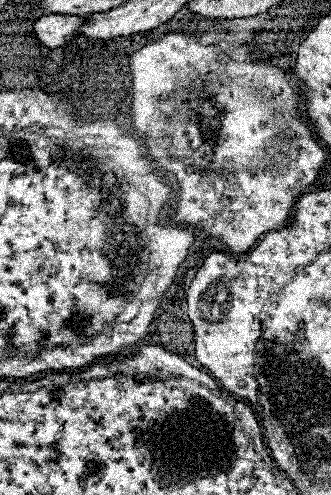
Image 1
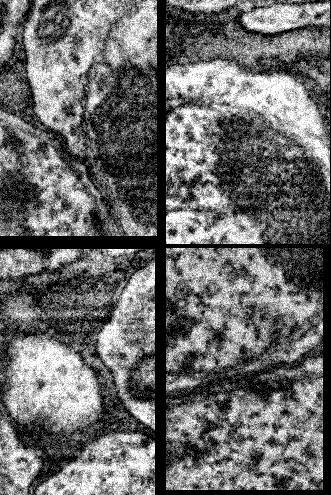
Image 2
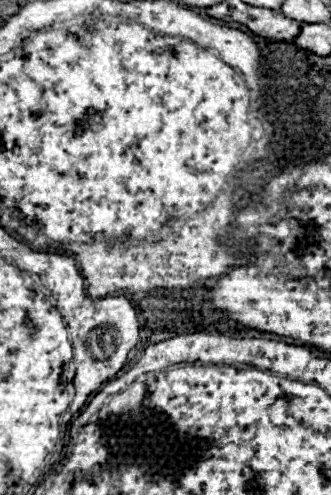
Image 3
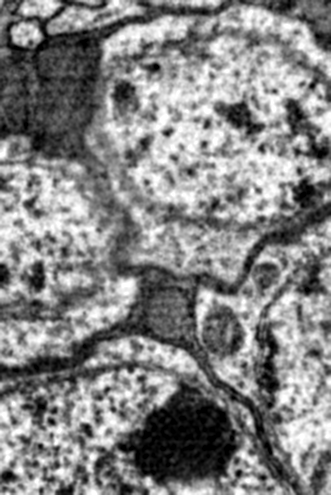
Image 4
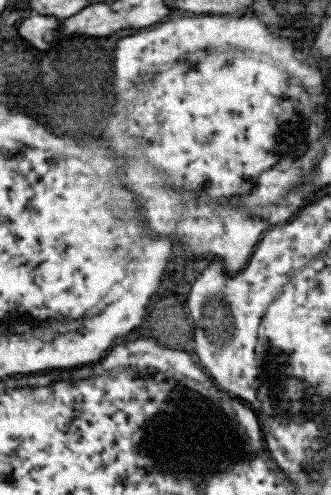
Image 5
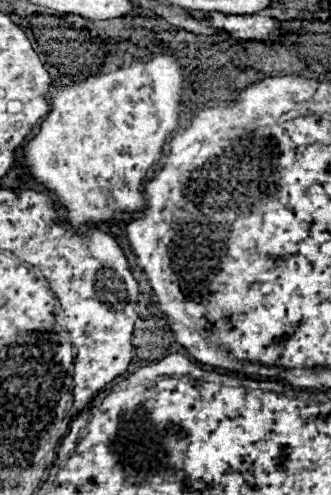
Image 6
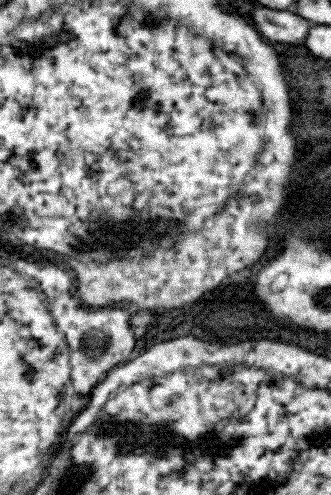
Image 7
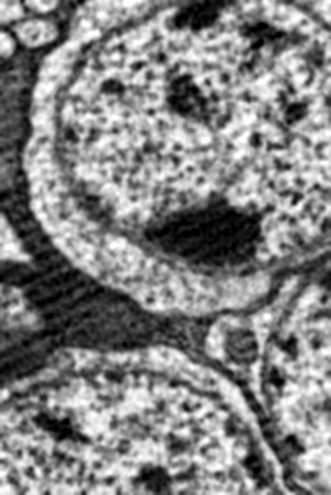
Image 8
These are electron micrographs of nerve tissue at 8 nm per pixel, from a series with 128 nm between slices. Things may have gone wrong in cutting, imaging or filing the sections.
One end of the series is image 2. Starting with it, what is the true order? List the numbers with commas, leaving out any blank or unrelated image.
2, 6, 1, 5, 4, 3, 7, 8

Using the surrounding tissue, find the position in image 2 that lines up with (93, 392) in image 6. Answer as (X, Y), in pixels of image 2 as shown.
(63, 132)

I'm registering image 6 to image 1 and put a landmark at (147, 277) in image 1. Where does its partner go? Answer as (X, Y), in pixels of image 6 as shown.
(183, 277)

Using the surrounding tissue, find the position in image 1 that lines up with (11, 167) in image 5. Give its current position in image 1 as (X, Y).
(11, 167)

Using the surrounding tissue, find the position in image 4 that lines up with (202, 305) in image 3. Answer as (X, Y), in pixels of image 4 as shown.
(128, 305)

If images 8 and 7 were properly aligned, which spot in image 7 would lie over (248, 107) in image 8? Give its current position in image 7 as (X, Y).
(82, 107)

